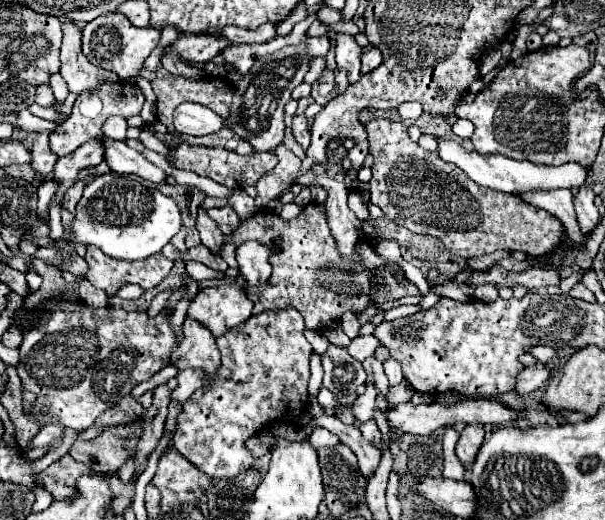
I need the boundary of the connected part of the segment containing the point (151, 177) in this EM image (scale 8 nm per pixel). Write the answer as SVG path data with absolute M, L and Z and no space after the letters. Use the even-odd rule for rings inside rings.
M103 137L103 143L105 143L105 161L109 163L111 171L133 173L133 175L147 179L147 181L153 181L157 185L165 183L167 173L163 169L159 169L157 165L153 165L151 161L147 161L135 149L127 147L127 143L111 141L109 137Z

